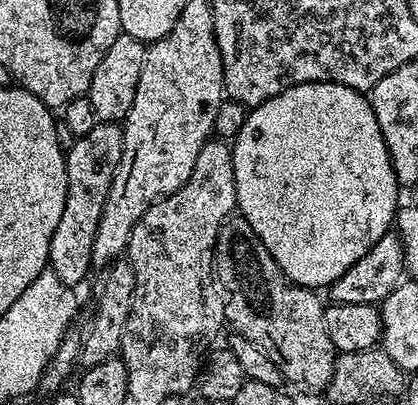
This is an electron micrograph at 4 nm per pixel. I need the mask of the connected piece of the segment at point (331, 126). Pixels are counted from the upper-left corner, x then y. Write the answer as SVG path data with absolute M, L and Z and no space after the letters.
M295 84L285 89L280 96L269 98L264 104L254 105L245 118L245 126L235 136L231 144L233 154L233 178L237 186L235 203L238 211L247 219L249 226L261 238L261 242L273 254L277 266L295 284L301 284L312 290L326 289L341 274L345 274L358 260L374 246L378 240L392 231L397 220L397 209L400 207L399 192L401 185L395 177L395 171L389 158L389 150L385 146L385 138L381 134L381 126L377 126L377 118L371 109L370 99L364 93L340 84Z

